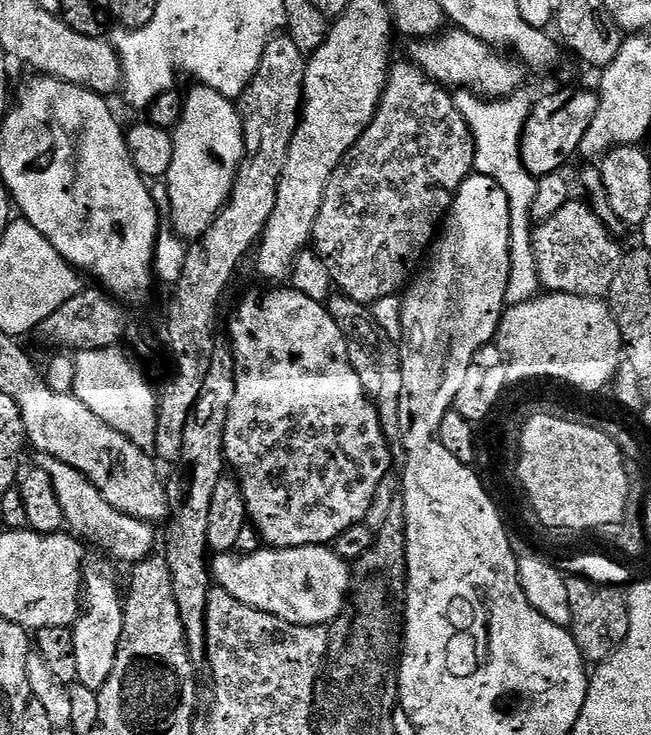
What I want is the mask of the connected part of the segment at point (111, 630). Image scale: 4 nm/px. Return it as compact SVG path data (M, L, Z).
M96 560L87 565L82 573L82 584L86 589L86 600L92 605L83 609L72 631L74 654L77 664L77 681L88 688L99 690L110 670L114 670L114 658L118 654L118 642L122 638L124 613L122 611L121 593L116 593L116 580L112 577L111 563L103 564Z

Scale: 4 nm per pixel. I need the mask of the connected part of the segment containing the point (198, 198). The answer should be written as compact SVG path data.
M207 86L187 89L182 118L172 132L174 162L166 177L170 221L177 235L196 242L214 222L228 199L244 157L244 131L240 109L229 97Z

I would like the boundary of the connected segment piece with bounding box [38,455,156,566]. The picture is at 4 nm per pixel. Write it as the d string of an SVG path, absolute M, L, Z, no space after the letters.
M41 455L39 459L38 466L46 470L46 474L50 474L54 482L54 494L58 494L65 525L77 537L84 538L84 535L88 535L90 539L97 540L113 556L113 561L121 560L125 566L137 564L139 560L153 555L152 543L156 540L156 532L149 521L124 514L122 510L114 510L114 506L110 506L106 498L102 498L96 487L78 470L74 470L74 466L66 466L66 462L55 460L53 456Z

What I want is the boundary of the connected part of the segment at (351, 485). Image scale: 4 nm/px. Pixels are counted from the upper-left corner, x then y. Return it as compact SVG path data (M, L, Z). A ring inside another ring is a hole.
M272 286L269 292L252 292L249 296L244 296L240 300L240 305L232 312L232 321L228 324L228 336L230 341L230 347L232 350L232 359L234 361L234 367L236 370L236 385L234 386L234 400L230 402L230 412L226 418L226 434L224 435L224 459L227 467L232 468L236 480L239 481L242 498L245 499L245 510L247 512L247 519L250 524L256 528L257 534L260 536L261 541L267 547L270 548L301 548L302 546L314 546L319 544L321 546L331 545L333 542L339 540L340 536L346 530L350 530L355 524L364 523L366 514L370 510L370 502L374 502L374 494L378 490L378 486L383 480L389 479L390 472L388 467L394 463L394 457L390 447L390 441L386 438L386 434L382 430L382 422L380 421L380 415L376 413L376 406L373 397L369 396L366 389L363 388L361 379L358 378L354 372L354 367L350 364L350 358L347 357L347 346L349 343L349 337L344 335L342 329L338 326L338 322L334 322L334 318L328 313L327 307L323 303L315 301L314 298L307 297L306 294L302 294L298 290L291 286Z

